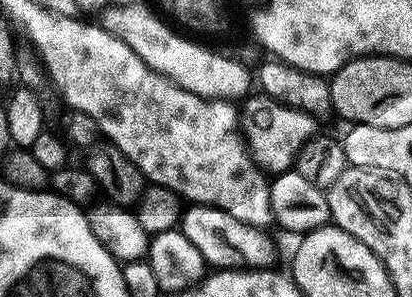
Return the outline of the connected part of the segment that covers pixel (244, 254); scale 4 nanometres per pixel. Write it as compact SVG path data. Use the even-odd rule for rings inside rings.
M191 204L182 214L180 231L188 243L192 243L192 247L204 255L207 266L218 271L234 271L239 266L247 270L269 269L278 257L278 249L274 246L273 239L266 234L268 232L265 228L249 225L212 205Z

